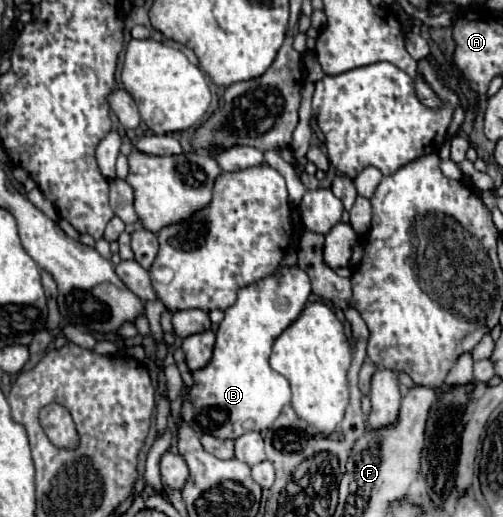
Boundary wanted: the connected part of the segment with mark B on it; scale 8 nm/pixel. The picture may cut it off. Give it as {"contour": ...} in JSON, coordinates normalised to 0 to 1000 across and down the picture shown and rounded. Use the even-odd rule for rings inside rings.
{"contour":[[[594,516],[551,520],[543,532],[475,563],[471,582],[447,602],[447,617],[431,632],[431,663],[419,698],[412,702],[412,710],[384,718],[384,749],[376,756],[376,772],[368,772],[360,783],[364,818],[372,818],[392,841],[416,838],[431,849],[471,849],[487,834],[527,834],[531,826],[543,826],[559,791],[579,776],[579,752],[575,737],[535,706],[539,671],[543,660],[594,613],[594,605],[610,590],[614,567],[614,536]]]}

